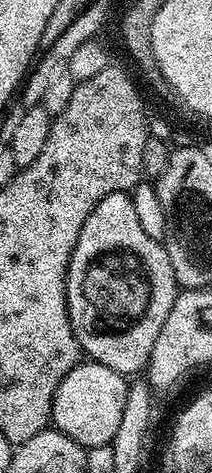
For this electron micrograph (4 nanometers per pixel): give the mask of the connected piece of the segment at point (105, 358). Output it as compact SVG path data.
M128 192L107 195L107 199L102 199L99 207L87 215L87 223L83 223L83 231L79 231L75 251L71 251L65 276L67 315L75 339L81 344L82 354L88 360L111 367L111 371L122 375L137 373L140 369L142 372L149 364L151 347L155 347L155 339L159 339L159 331L163 331L163 323L167 323L167 315L171 315L178 292L169 252L162 242L151 239L151 235L143 231L135 215L132 196Z

